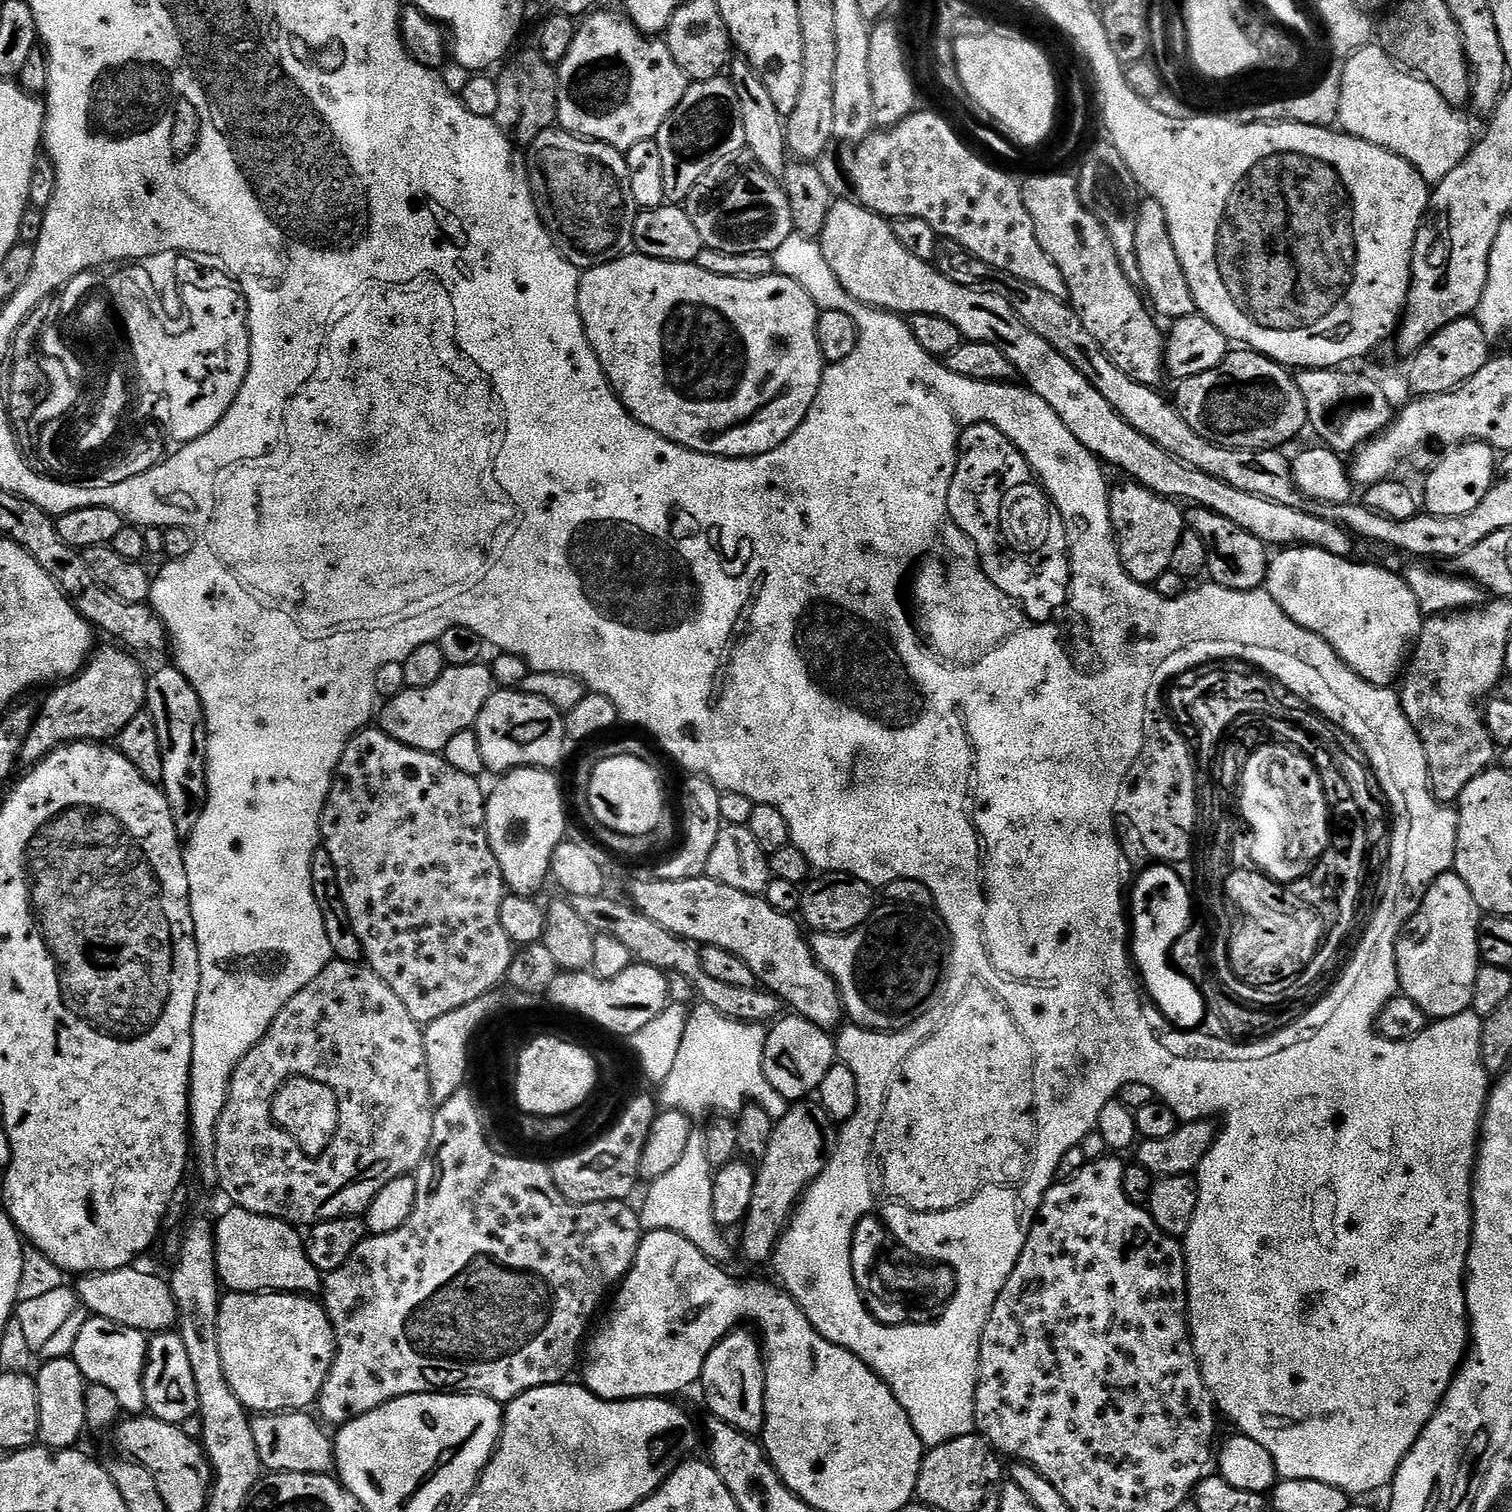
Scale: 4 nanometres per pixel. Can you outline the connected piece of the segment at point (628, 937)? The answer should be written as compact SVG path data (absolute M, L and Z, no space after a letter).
M608 894L594 898L573 896L571 901L574 910L578 910L578 914L582 917L582 922L586 922L586 926L590 926L593 932L599 935L618 938L618 942L622 942L626 950L630 950L635 963L654 966L663 972L683 974L685 978L690 978L697 997L703 1003L714 1006L714 1010L718 1010L718 1014L726 1018L734 1018L747 1024L767 1025L781 1015L782 1001L773 992L760 986L755 988L730 986L727 982L717 982L716 979L710 978L710 974L702 970L699 951L689 941L670 934L670 930L658 926L658 922L650 922L650 918L646 918L646 914L633 908L631 903L624 901L623 904L620 900L611 900L610 896Z

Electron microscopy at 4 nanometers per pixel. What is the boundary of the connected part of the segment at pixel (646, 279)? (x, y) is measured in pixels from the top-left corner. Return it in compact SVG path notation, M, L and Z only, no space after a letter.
M625 254L618 262L600 264L595 270L588 270L580 277L580 317L598 362L604 367L606 378L612 384L616 396L622 401L630 415L645 424L654 434L662 434L670 442L692 452L707 456L747 458L761 456L771 448L782 446L797 424L804 421L812 400L820 389L822 361L818 350L818 330L814 326L814 305L792 280L783 278L761 278L759 280L734 280L718 278L709 272L702 272L695 264L662 264L653 262L649 256Z

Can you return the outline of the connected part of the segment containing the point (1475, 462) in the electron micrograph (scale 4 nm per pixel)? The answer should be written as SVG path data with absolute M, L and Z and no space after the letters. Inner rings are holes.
M1466 440L1447 449L1423 477L1422 508L1430 516L1470 514L1498 479L1498 452L1480 440ZM1444 456L1444 457L1443 457Z

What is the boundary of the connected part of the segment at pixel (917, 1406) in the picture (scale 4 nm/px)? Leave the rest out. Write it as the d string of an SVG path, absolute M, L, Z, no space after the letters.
M911 1024L898 1028L894 1032L874 1032L871 1028L848 1026L838 1036L838 1048L842 1053L842 1062L854 1070L854 1082L858 1082L858 1110L843 1121L834 1141L826 1170L822 1170L807 1192L804 1193L796 1211L792 1213L787 1228L780 1234L772 1253L771 1267L776 1267L780 1275L779 1283L783 1291L792 1297L806 1318L834 1346L850 1350L870 1370L874 1370L890 1386L894 1398L906 1410L918 1438L925 1446L945 1444L954 1438L970 1436L976 1432L976 1383L980 1377L980 1335L992 1313L994 1302L1006 1286L1018 1258L1028 1241L1028 1231L1036 1219L1044 1195L1033 1192L1025 1197L1013 1197L1011 1193L993 1193L978 1206L969 1206L961 1212L947 1212L941 1216L911 1217L912 1225L908 1231L911 1249L924 1256L935 1257L948 1262L958 1276L958 1286L952 1299L948 1301L944 1312L933 1324L879 1324L868 1313L864 1305L861 1286L852 1285L852 1276L848 1276L848 1256L854 1251L854 1237L857 1235L856 1223L868 1212L870 1200L870 1145L876 1141L878 1126L888 1097L888 1087L902 1062L915 1048L926 1039L916 1032Z

